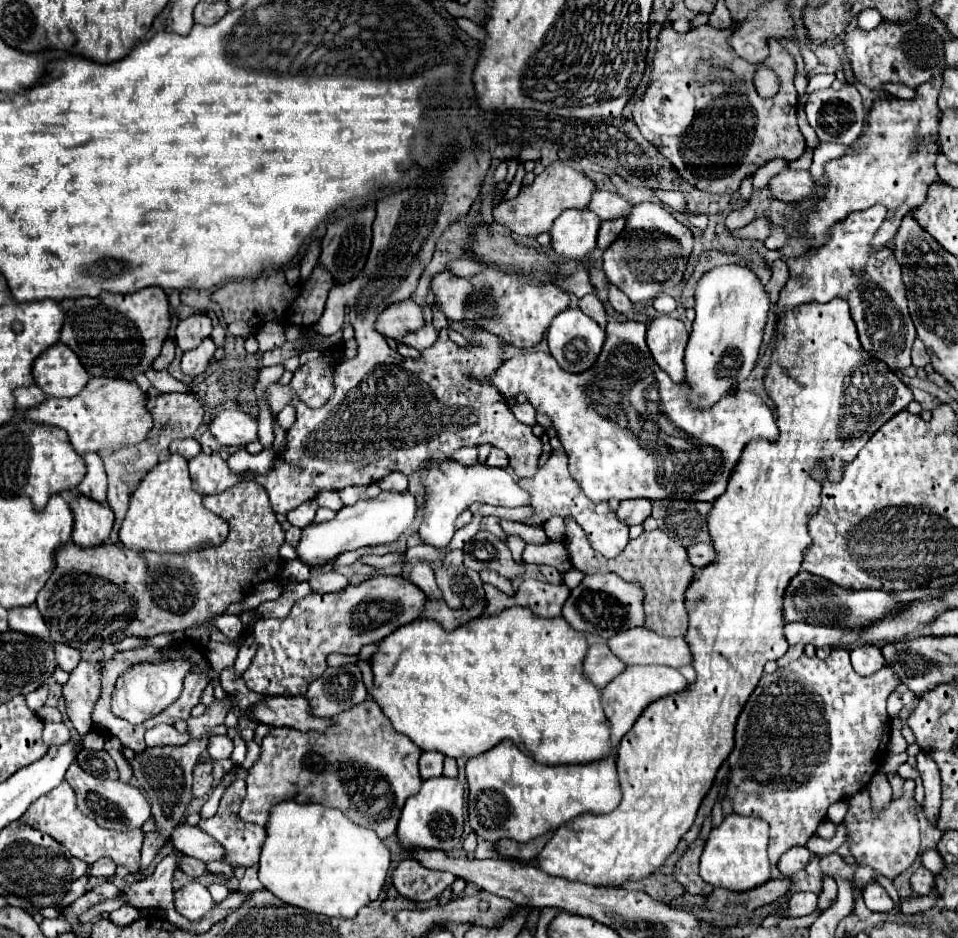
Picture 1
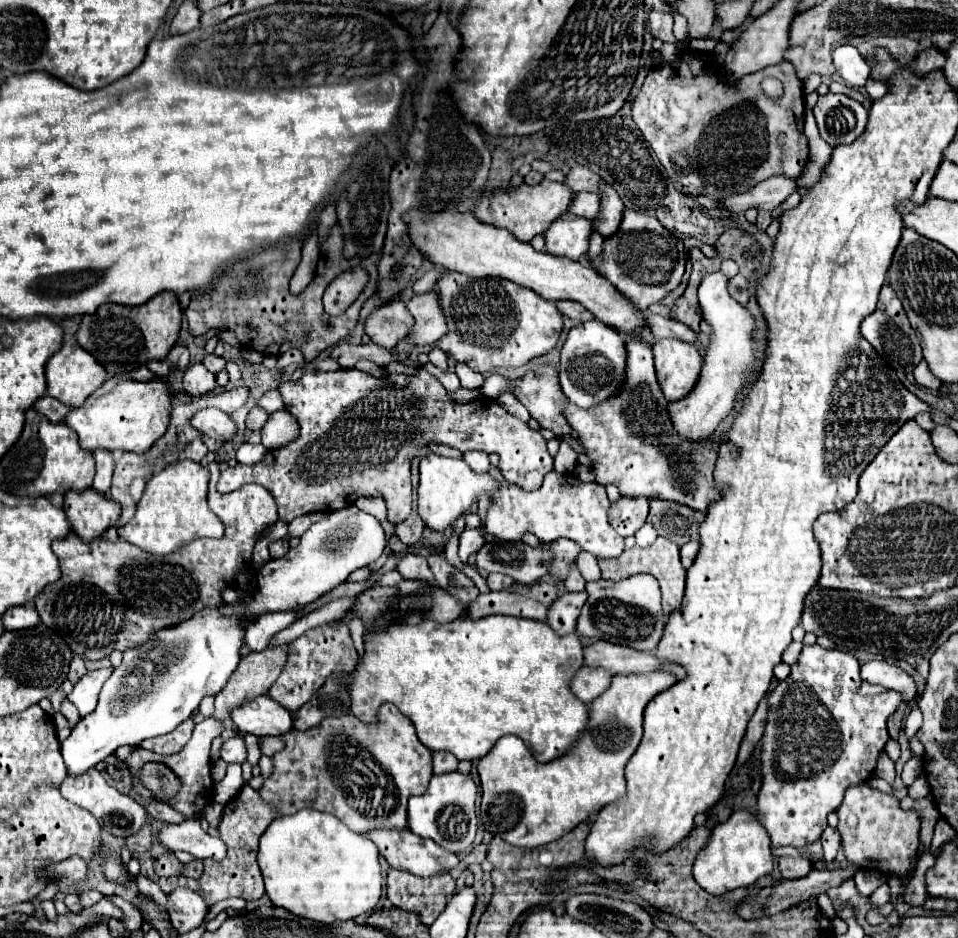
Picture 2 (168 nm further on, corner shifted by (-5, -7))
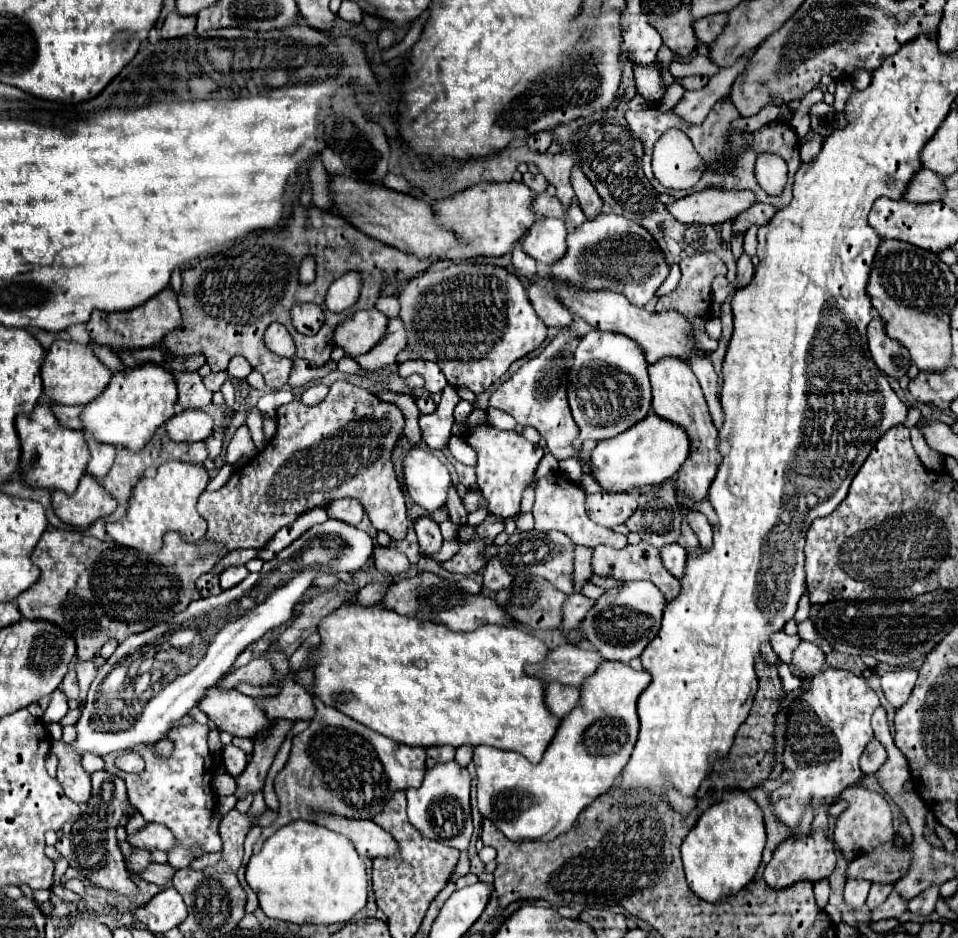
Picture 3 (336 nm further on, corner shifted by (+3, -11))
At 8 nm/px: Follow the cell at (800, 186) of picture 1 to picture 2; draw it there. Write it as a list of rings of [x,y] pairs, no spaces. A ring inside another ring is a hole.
[[[774,176],[774,178],[762,180],[760,184],[756,184],[754,188],[750,188],[744,194],[734,194],[734,196],[722,200],[722,204],[732,212],[746,212],[752,206],[764,208],[764,210],[774,210],[794,192],[796,192],[794,178]]]

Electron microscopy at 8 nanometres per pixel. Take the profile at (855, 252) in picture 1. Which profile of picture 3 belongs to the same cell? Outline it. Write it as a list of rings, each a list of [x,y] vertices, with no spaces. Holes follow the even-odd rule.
[[[876,316],[868,326],[868,346],[876,366],[892,378],[902,378],[910,366],[910,354],[884,332],[884,322]]]

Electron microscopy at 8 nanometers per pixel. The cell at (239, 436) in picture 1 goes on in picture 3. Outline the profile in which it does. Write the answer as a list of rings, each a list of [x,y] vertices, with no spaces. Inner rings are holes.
[[[184,410],[182,414],[176,414],[166,422],[166,434],[172,442],[198,442],[206,440],[212,434],[214,422],[212,418],[202,410]]]

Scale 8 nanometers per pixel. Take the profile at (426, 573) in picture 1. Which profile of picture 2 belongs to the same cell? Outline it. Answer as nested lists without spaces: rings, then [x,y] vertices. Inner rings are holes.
[[[406,554],[400,562],[398,562],[398,572],[406,578],[406,580],[420,580],[420,582],[434,582],[434,576],[426,564],[426,558],[418,556],[418,554]]]

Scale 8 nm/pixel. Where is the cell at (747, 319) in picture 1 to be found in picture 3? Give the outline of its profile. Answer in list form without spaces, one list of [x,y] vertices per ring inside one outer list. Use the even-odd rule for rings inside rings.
[[[650,412],[648,418],[644,418],[630,430],[610,440],[596,442],[590,454],[590,466],[594,480],[602,486],[602,490],[616,494],[618,492],[630,494],[644,486],[656,486],[670,480],[680,470],[688,454],[690,454],[690,440],[686,432],[680,426],[666,422],[654,412]]]

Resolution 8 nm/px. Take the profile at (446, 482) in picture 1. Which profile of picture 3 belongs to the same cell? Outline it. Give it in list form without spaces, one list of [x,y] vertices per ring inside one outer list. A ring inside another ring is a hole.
[[[420,444],[412,446],[402,458],[402,468],[406,490],[418,506],[434,512],[446,502],[446,492],[452,482],[450,472],[430,448]]]

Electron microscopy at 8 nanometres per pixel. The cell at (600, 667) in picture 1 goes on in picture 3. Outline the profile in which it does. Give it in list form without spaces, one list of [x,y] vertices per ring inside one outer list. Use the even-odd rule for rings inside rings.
[[[552,682],[546,686],[546,706],[556,718],[564,718],[580,700],[580,690]]]

